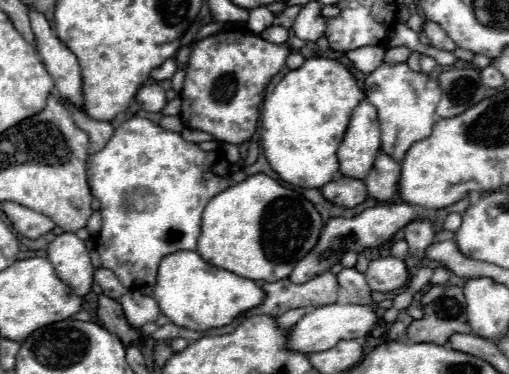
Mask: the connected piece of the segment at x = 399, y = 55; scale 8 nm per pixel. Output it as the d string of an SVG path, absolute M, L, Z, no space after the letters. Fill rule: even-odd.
M406 46L388 48L388 50L386 50L386 58L384 58L384 62L386 62L386 64L402 64L402 62L408 60L410 54L412 54L412 52L410 52Z

